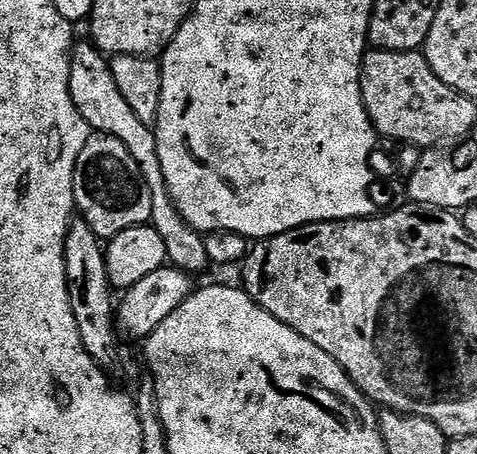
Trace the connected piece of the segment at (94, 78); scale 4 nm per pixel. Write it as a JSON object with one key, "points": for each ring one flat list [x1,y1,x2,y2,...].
{"points":[[84,39,80,45,78,42,71,50,69,95,73,95,73,107,81,111,81,119,85,119,88,127,95,133,104,133,113,139,121,139,121,143,125,143,125,151,129,151,129,155,133,155,133,160,137,162,137,167,141,167,141,175,145,175,145,183,149,183,149,195,153,199,153,211,149,223,165,242,168,262,174,268,192,275,198,275,209,269,211,260,209,254,205,252,204,234,185,223,185,219,177,211,169,195,169,187,165,183,165,171,161,171,161,159,157,159,154,128,137,119,137,114,121,95,117,79,113,79,110,60,96,49,90,40]]}

